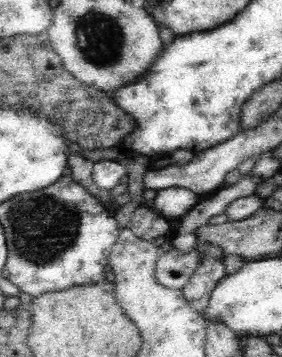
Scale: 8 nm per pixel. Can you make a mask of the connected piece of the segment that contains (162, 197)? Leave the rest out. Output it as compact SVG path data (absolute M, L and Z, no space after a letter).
M167 187L156 190L152 204L159 216L169 221L180 221L202 198L202 195L185 187Z

